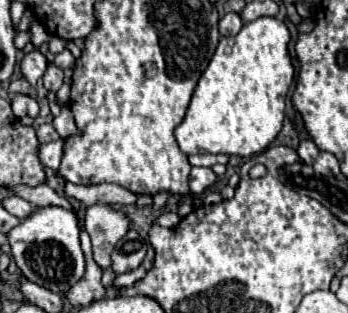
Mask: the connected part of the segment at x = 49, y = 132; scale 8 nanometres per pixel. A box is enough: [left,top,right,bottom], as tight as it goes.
[37,124,59,144]

